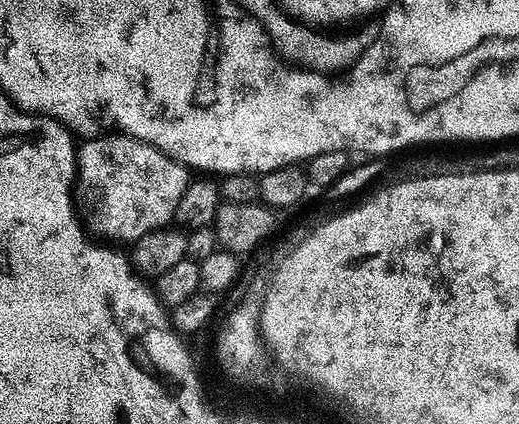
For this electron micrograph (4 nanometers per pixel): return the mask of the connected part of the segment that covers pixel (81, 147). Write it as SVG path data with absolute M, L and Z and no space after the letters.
M104 133L78 144L73 186L75 209L84 228L96 240L106 241L111 245L131 245L136 239L145 237L145 233L153 233L174 220L181 193L185 193L189 182L187 175L188 168L161 153L153 145L142 143L132 135Z

